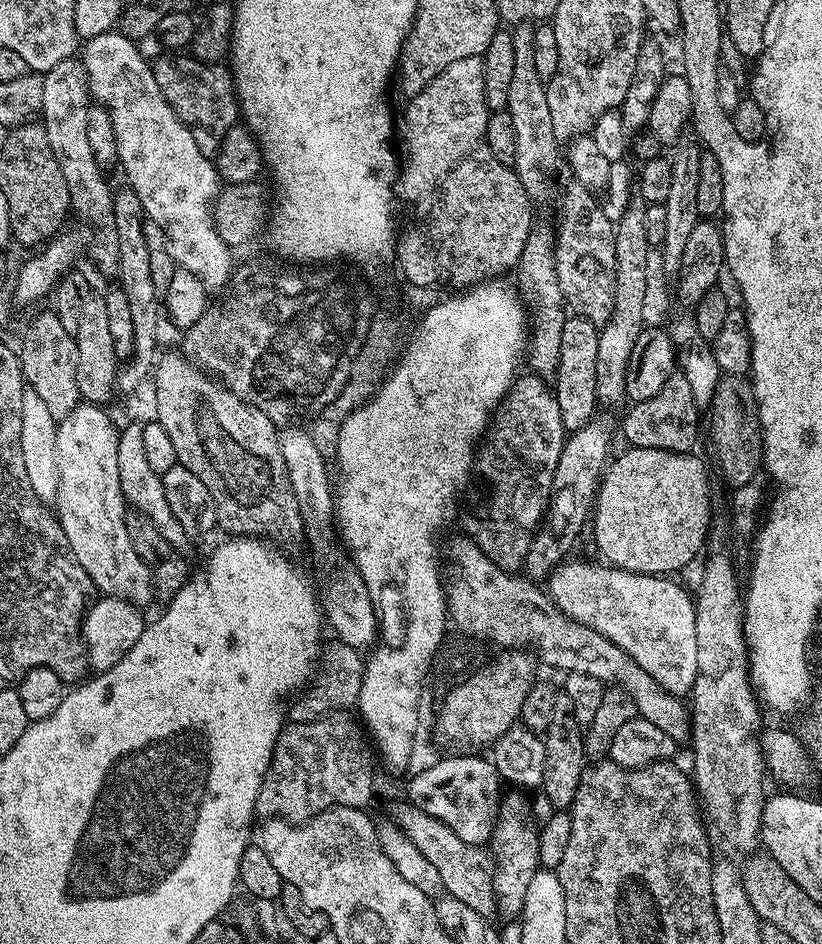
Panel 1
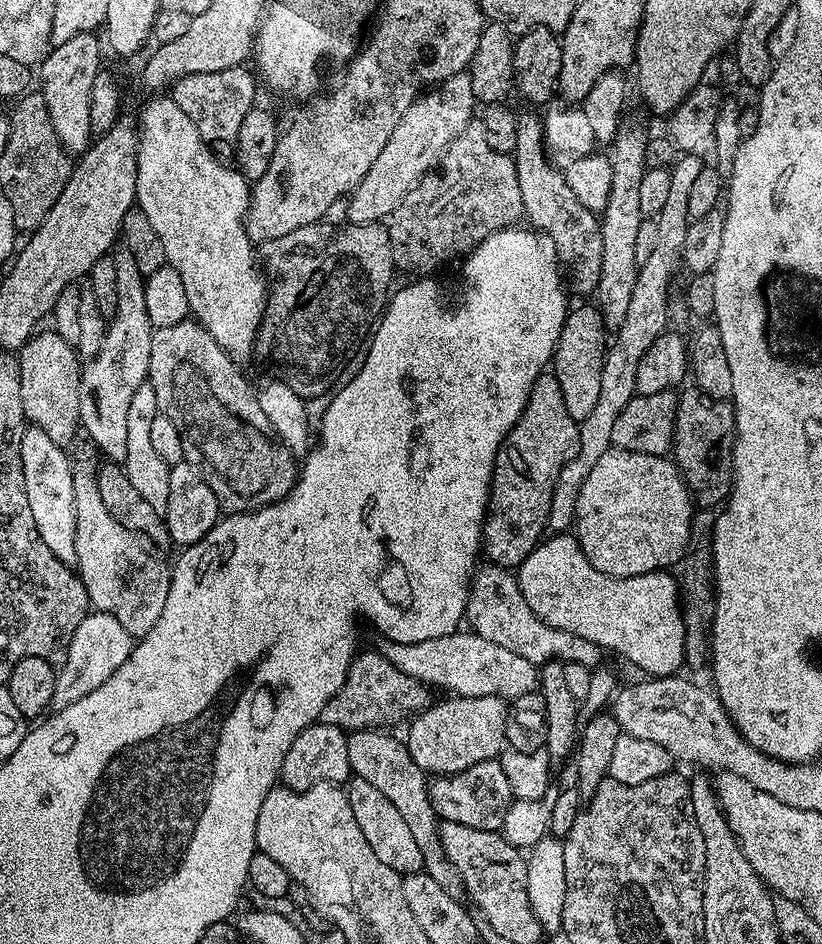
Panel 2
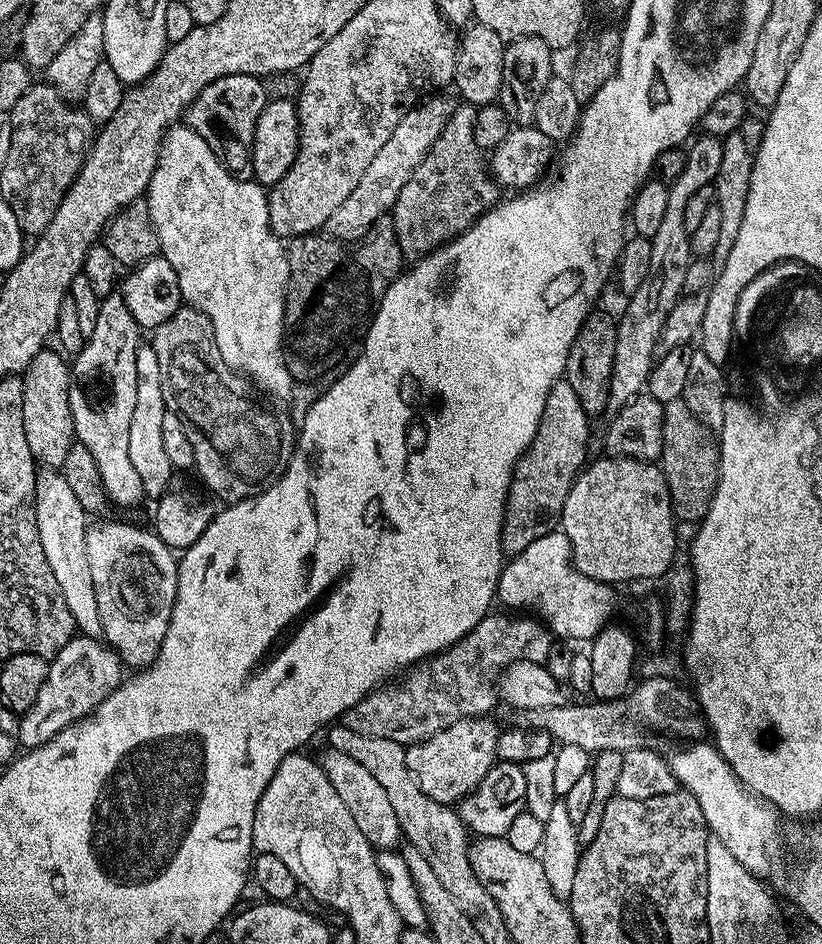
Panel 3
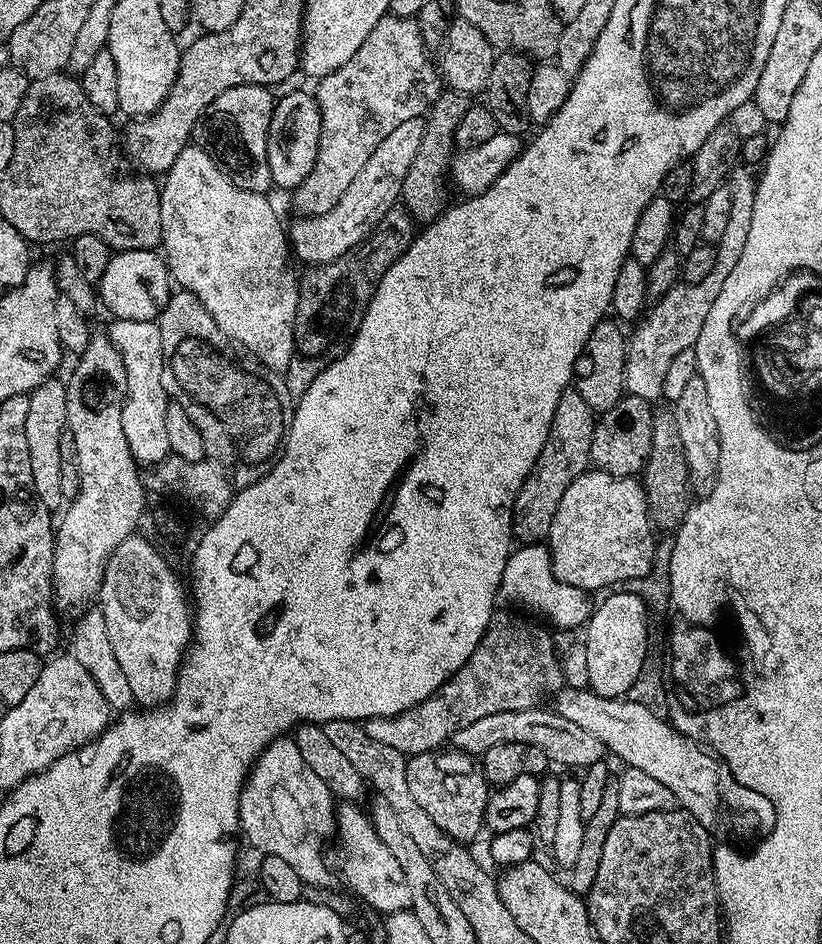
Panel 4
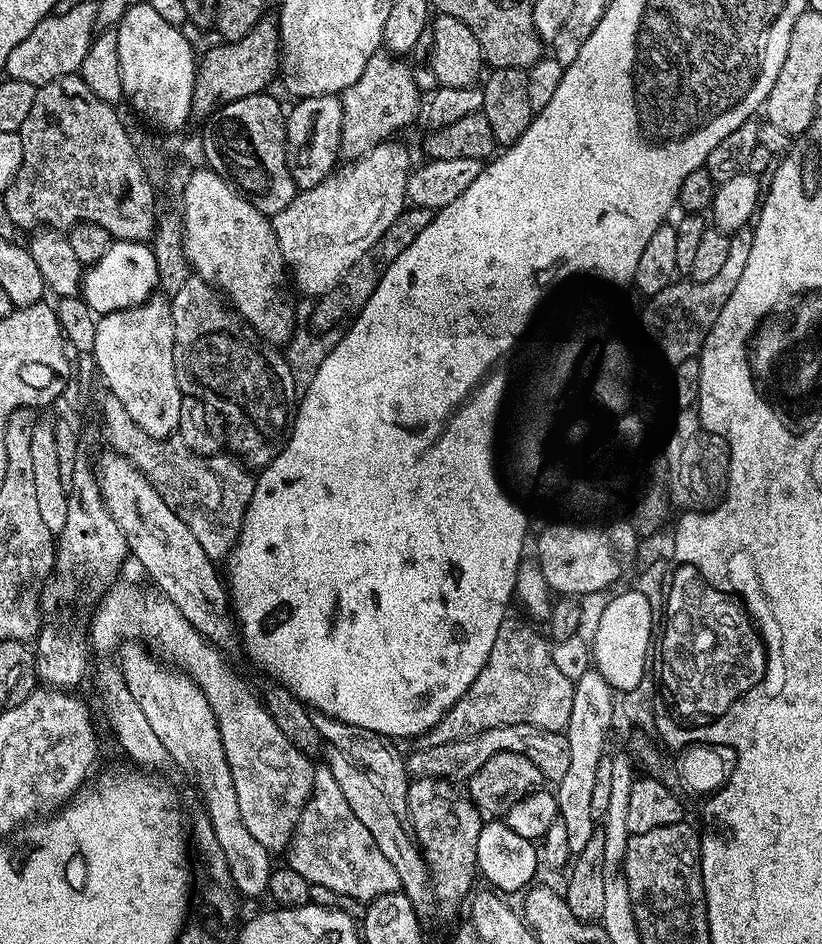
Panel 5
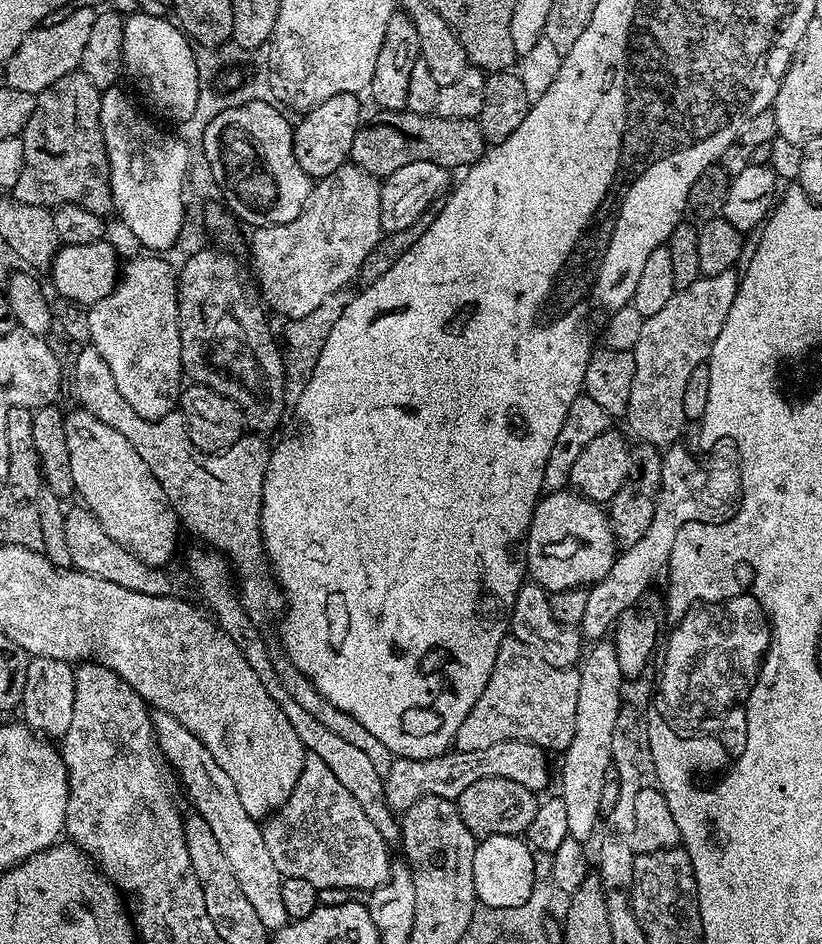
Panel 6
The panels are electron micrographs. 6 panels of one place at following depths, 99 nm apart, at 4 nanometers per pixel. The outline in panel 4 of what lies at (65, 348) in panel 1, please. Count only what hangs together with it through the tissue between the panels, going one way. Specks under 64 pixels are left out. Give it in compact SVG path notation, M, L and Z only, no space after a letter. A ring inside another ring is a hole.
M53 378L39 384L28 396L30 411L26 414L25 426L26 447L30 449L30 474L34 474L34 490L38 498L50 510L63 509L66 504L62 492L61 441L62 434L68 426L67 393L65 381Z

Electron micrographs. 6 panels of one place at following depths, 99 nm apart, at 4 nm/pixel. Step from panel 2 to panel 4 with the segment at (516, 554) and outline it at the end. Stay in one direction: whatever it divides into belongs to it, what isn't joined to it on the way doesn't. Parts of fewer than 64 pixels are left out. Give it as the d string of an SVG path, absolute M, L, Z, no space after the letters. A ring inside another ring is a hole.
M569 390L558 398L558 410L554 410L554 422L550 426L546 446L542 446L542 454L538 454L538 462L534 462L526 482L522 482L522 490L518 490L512 507L512 534L517 541L524 544L547 541L550 522L554 522L554 514L558 514L562 494L566 494L574 478L589 471L592 458L590 442L594 438L596 421L597 417L592 408L586 406L582 394Z

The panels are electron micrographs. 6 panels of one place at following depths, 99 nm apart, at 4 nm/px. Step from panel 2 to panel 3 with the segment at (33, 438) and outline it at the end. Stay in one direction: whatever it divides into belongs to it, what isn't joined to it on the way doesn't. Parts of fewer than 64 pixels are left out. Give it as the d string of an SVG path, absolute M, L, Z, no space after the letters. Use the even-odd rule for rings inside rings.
M41 467L36 473L36 521L38 522L38 538L42 542L42 554L46 554L46 562L50 562L50 570L58 581L58 590L62 590L62 598L66 598L66 606L70 614L74 614L77 629L83 635L99 637L104 631L102 618L98 618L98 598L94 598L94 578L90 578L90 561L86 555L86 534L89 525L84 524L85 510L79 505L77 495L70 490L70 485L60 470Z

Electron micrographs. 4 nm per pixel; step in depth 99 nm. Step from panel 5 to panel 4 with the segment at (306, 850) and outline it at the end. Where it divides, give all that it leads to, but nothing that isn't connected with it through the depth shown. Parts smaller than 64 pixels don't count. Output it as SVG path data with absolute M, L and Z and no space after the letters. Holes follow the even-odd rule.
M344 802L336 810L335 835L340 836L340 848L344 851L344 861L340 864L340 872L344 875L347 891L359 901L365 900L370 907L381 914L391 912L407 912L411 909L410 890L406 887L406 878L402 874L402 866L398 866L398 858L390 854L390 850L378 838L369 815L356 808L355 803Z

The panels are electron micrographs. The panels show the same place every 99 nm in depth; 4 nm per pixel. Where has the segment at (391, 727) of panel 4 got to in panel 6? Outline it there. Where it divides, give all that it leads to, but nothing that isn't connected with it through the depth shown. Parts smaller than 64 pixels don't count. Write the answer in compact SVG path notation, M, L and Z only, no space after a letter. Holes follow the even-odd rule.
M505 636L502 646L498 646L498 658L494 658L494 670L486 690L482 690L482 698L474 702L474 710L458 726L455 751L477 752L498 742L525 740L549 753L563 753L574 738L579 677L575 667L550 666L538 650L526 646L517 636Z

